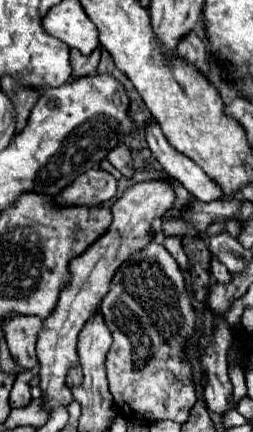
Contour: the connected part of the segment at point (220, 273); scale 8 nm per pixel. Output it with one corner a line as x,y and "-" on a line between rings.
212,257
212,261
210,261
210,273
218,283
228,283
230,281
230,273
228,273
226,265
222,265
216,257

